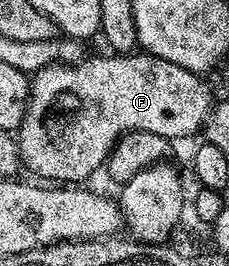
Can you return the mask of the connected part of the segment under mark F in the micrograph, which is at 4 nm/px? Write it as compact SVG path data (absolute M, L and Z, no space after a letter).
M145 51L133 55L109 56L87 56L77 64L49 65L33 74L26 114L22 125L16 130L16 140L21 164L38 176L35 178L50 183L86 183L97 169L99 172L105 166L114 144L125 133L139 129L152 131L152 135L175 139L190 137L205 125L212 108L210 85L206 82L209 80Z

